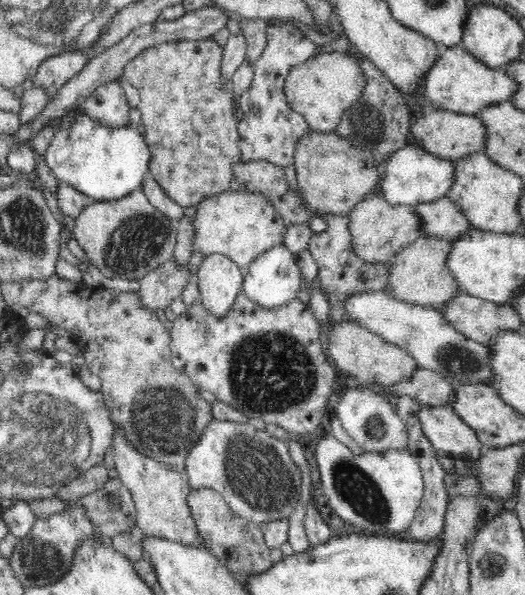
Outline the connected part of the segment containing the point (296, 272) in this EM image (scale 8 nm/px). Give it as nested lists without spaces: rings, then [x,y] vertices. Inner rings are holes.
[[[284,243],[258,255],[244,271],[243,291],[251,301],[268,309],[283,305],[300,291],[302,270],[297,265],[296,254]]]

